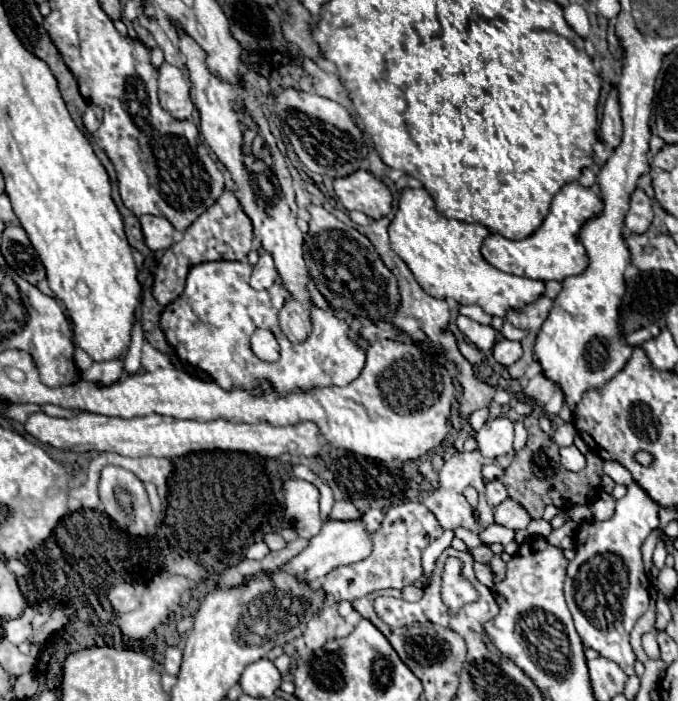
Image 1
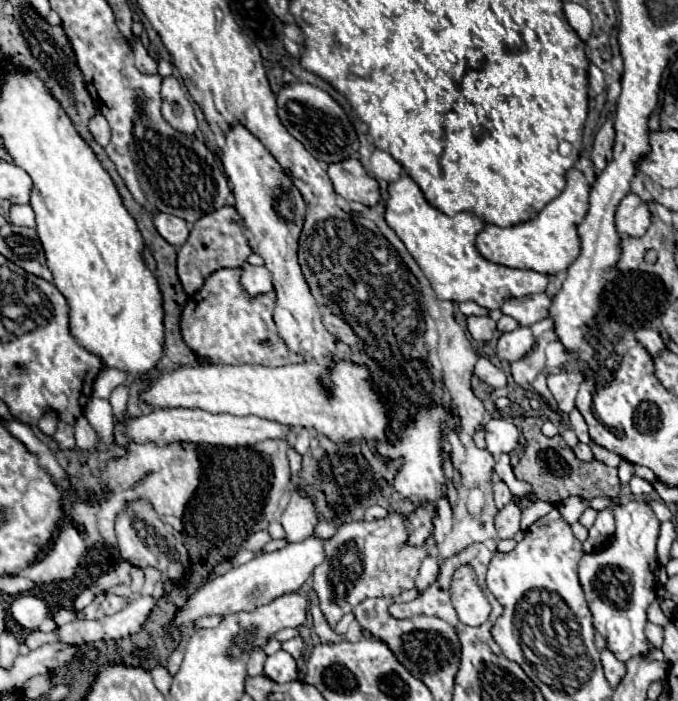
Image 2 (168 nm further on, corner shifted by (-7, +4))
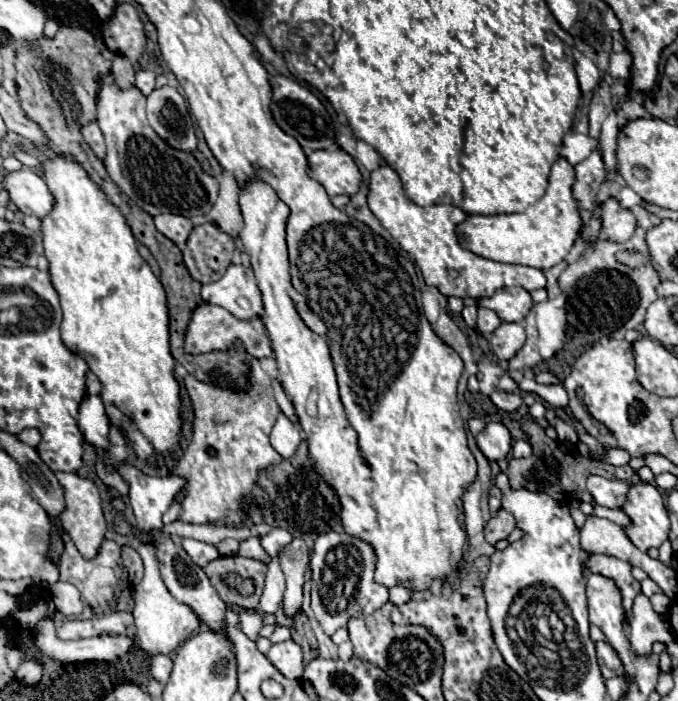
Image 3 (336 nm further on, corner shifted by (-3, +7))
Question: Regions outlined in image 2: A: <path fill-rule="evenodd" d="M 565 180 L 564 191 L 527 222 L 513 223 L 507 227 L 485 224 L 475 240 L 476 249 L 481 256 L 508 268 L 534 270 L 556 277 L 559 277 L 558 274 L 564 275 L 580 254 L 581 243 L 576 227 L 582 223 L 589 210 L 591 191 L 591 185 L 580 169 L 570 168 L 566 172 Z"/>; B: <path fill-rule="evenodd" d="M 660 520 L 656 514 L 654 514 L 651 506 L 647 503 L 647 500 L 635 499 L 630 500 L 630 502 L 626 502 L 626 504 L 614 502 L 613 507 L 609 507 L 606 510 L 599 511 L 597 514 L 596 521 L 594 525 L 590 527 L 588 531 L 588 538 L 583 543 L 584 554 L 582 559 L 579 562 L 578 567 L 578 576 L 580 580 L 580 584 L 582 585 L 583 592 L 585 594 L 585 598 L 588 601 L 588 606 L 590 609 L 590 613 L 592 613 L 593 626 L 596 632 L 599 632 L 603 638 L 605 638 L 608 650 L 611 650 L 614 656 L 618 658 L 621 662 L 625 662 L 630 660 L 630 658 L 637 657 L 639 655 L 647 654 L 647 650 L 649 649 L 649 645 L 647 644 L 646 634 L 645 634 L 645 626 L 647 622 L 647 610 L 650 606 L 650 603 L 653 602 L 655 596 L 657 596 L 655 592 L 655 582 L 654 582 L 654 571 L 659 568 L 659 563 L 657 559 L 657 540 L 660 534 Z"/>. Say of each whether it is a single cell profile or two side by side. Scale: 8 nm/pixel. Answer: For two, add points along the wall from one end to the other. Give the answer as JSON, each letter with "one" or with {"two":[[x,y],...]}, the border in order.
{"A":"one","B":{"two":[[613,507],[614,533],[608,544],[585,553]]}}

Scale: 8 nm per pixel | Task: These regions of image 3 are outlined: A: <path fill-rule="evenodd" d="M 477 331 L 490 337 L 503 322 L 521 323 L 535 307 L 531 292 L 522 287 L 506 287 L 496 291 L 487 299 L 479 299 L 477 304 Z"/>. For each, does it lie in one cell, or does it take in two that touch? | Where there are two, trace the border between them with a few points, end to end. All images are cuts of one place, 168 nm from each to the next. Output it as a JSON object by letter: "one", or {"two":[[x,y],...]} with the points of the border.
{"A":{"two":[[478,306],[490,308],[503,321]]}}

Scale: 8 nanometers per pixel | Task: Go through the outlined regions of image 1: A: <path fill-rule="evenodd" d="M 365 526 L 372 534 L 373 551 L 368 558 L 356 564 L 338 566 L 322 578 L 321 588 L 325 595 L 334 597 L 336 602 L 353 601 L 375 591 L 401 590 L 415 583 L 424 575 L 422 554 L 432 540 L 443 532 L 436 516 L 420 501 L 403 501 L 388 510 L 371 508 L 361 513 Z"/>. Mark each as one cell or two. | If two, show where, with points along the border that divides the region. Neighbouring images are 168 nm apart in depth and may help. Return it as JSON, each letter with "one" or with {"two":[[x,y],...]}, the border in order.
{"A":{"two":[[385,511],[379,527],[371,533]]}}

